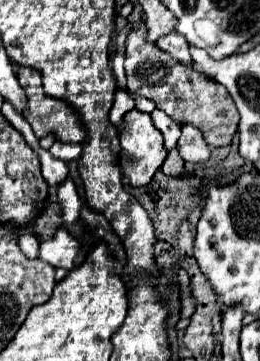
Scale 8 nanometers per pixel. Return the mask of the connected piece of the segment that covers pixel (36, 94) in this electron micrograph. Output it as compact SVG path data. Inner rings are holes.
M19 67L17 71L17 79L27 95L27 105L23 109L23 117L25 121L29 121L33 133L37 135L37 139L45 137L45 135L53 135L57 141L63 141L63 143L83 143L85 141L85 129L79 121L79 115L73 111L73 107L69 107L65 101L59 101L59 99L53 99L53 97L47 97L41 89L41 73L31 69L31 67Z

